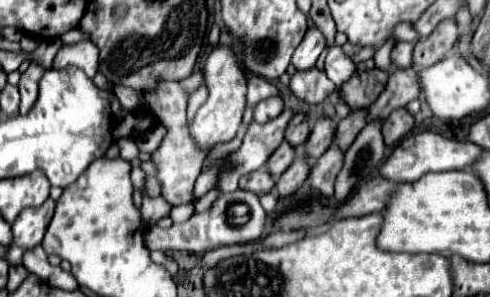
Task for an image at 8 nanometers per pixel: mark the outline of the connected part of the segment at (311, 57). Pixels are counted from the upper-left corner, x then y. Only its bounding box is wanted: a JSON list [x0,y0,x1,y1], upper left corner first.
[292,27,324,71]

